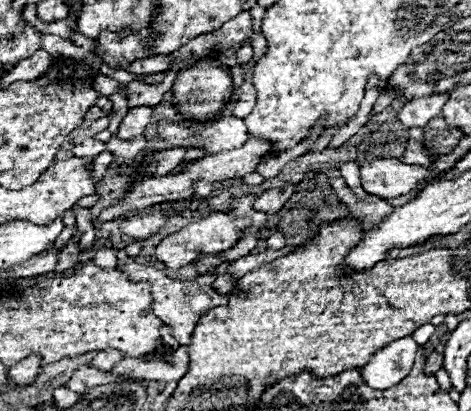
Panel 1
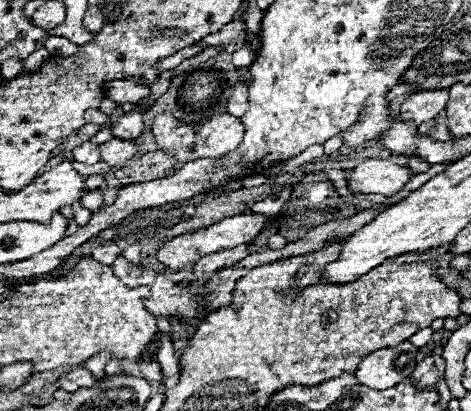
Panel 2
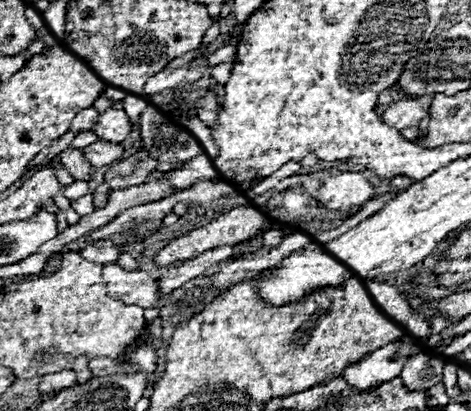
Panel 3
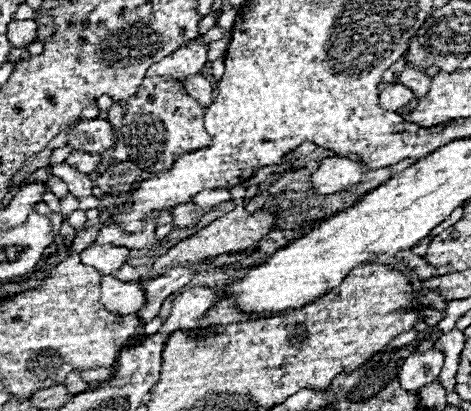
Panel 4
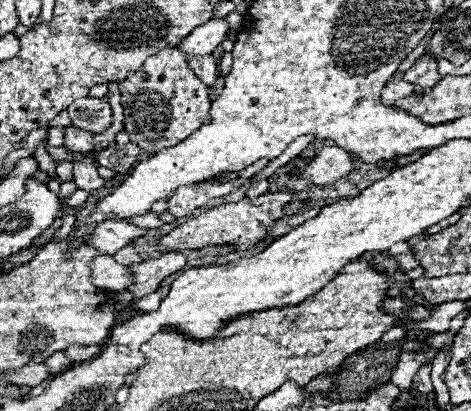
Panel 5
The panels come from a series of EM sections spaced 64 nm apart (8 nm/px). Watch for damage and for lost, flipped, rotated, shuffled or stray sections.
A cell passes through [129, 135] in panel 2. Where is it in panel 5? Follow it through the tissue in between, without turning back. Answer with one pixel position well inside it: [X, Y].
[93, 116]

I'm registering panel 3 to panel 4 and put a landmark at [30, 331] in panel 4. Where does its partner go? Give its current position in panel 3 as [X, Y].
[31, 321]

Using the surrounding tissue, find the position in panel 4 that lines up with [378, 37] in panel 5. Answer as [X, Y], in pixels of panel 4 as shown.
[368, 45]

